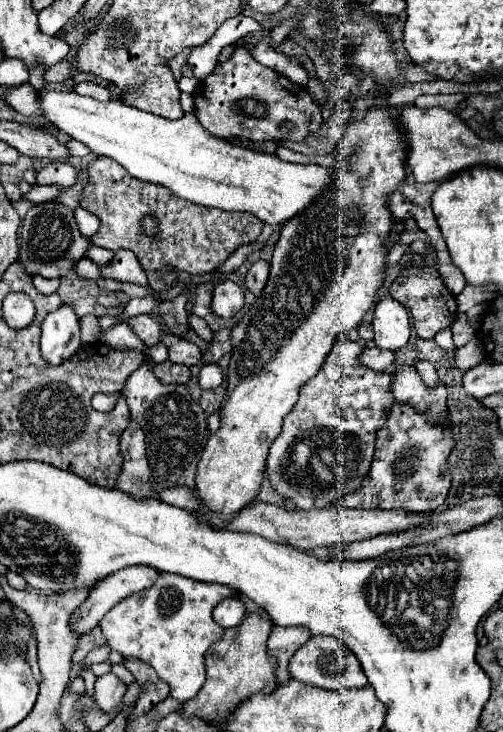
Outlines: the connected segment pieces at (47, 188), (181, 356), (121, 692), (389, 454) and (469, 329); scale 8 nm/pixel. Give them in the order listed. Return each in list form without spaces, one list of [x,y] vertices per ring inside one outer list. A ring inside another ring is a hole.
[[[33,185],[31,191],[27,193],[27,197],[29,197],[33,203],[45,203],[45,201],[55,199],[55,197],[61,195],[63,191],[65,191],[65,187],[61,187],[61,185]]]
[[[165,333],[163,335],[163,343],[169,349],[169,361],[171,363],[179,363],[179,365],[191,367],[201,357],[201,349],[195,343],[187,341],[183,337],[177,337],[173,333]]]
[[[113,673],[101,675],[95,681],[95,703],[105,711],[111,713],[123,705],[123,697],[127,693],[127,685]]]
[[[397,403],[391,407],[387,423],[379,429],[375,441],[375,457],[367,481],[359,493],[343,497],[339,505],[355,509],[405,509],[405,511],[433,511],[443,505],[451,487],[447,473],[447,457],[453,449],[453,435],[449,423],[431,425],[413,407]]]
[[[459,313],[451,325],[451,331],[453,331],[453,343],[457,347],[463,347],[465,343],[469,343],[473,337],[475,337],[475,327],[471,325],[469,317],[465,313]]]

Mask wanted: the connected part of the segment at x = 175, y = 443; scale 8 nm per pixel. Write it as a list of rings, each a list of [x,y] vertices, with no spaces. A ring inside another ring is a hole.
[[[147,361],[129,375],[123,387],[123,397],[129,405],[131,423],[121,433],[119,447],[123,467],[115,489],[129,493],[135,499],[159,499],[161,491],[173,487],[181,479],[195,453],[201,449],[207,417],[201,405],[191,399],[185,385],[167,385],[159,381]]]

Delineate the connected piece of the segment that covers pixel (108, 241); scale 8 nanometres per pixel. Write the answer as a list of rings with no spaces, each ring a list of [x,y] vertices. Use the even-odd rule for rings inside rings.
[[[97,157],[95,161],[91,161],[87,173],[89,183],[83,189],[79,205],[83,205],[101,219],[101,227],[91,237],[91,241],[97,247],[105,247],[111,251],[133,251],[141,267],[149,271],[171,265],[179,271],[195,275],[211,273],[221,267],[239,245],[253,243],[263,231],[263,221],[251,213],[233,213],[189,203],[159,183],[147,183],[131,177],[119,163],[109,157]],[[147,213],[159,219],[157,249],[145,249],[145,233],[139,229],[139,221]]]

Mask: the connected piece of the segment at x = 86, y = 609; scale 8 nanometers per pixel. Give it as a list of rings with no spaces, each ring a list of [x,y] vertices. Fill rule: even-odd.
[[[149,565],[127,567],[121,571],[115,571],[113,575],[103,579],[95,589],[91,589],[87,603],[83,603],[75,611],[75,617],[71,621],[73,629],[79,635],[91,631],[113,605],[117,605],[121,599],[125,599],[131,593],[151,587],[159,575],[161,571]]]

